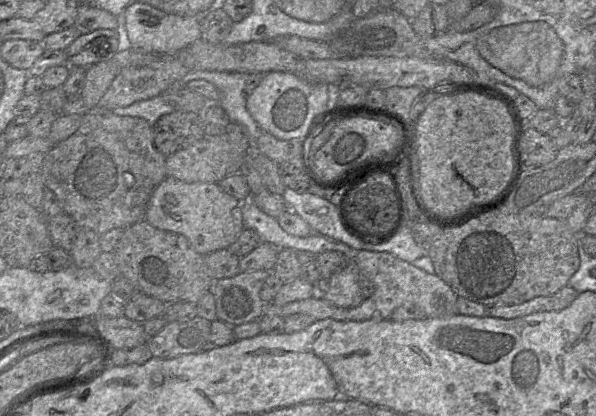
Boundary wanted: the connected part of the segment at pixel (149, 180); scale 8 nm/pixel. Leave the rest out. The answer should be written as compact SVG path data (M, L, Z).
M97 105L82 114L81 123L71 136L52 145L44 154L40 173L45 187L58 197L63 212L71 216L80 228L101 235L145 218L152 192L167 177L166 156L155 147L152 126L144 118L115 115L112 110Z

